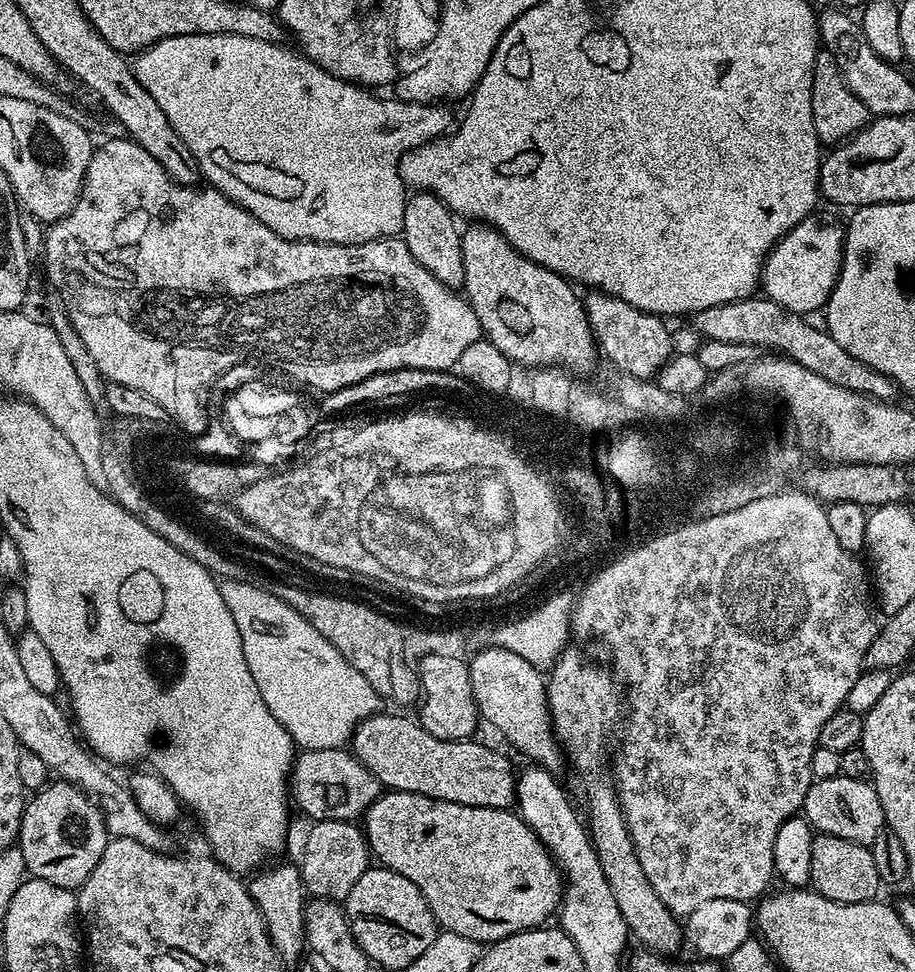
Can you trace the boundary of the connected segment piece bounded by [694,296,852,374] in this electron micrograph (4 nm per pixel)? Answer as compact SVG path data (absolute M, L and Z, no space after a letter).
M751 296L744 300L710 307L695 313L695 329L703 337L710 337L726 344L748 344L750 346L770 346L778 348L781 355L788 357L802 367L823 368L826 374L833 374L842 368L842 364L851 363L846 353L827 331L816 329L804 322L801 315L787 313L776 303L764 296Z

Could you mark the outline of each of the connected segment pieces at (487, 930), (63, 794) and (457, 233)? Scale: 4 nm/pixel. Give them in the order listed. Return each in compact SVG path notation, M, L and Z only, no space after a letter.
M392 790L387 794L381 795L380 799L372 804L372 807L366 813L367 820L368 828L366 824L366 835L371 847L376 849L382 847L384 841L388 843L388 852L381 854L379 863L395 871L404 873L405 876L409 876L414 881L419 881L421 879L420 872L424 872L425 878L428 879L428 884L426 883L428 904L431 906L432 913L435 914L437 921L449 932L453 932L459 936L468 936L471 940L481 942L504 940L507 936L513 936L519 932L527 932L529 928L541 927L547 921L544 919L552 911L555 913L558 905L561 903L562 884L560 888L560 878L562 880L562 872L556 860L552 858L549 849L535 835L531 826L525 822L523 817L508 808L479 808L478 806L470 806L469 804L455 804L449 800L434 800L431 796L420 796L416 792Z
M49 782L33 796L24 805L18 837L27 875L59 888L79 889L110 839L101 807L84 789L65 782Z
M419 191L407 197L402 238L407 242L414 258L419 264L426 266L426 270L434 273L443 284L460 286L456 284L463 282L466 267L462 250L462 228L461 225L456 225L458 217L433 191Z

